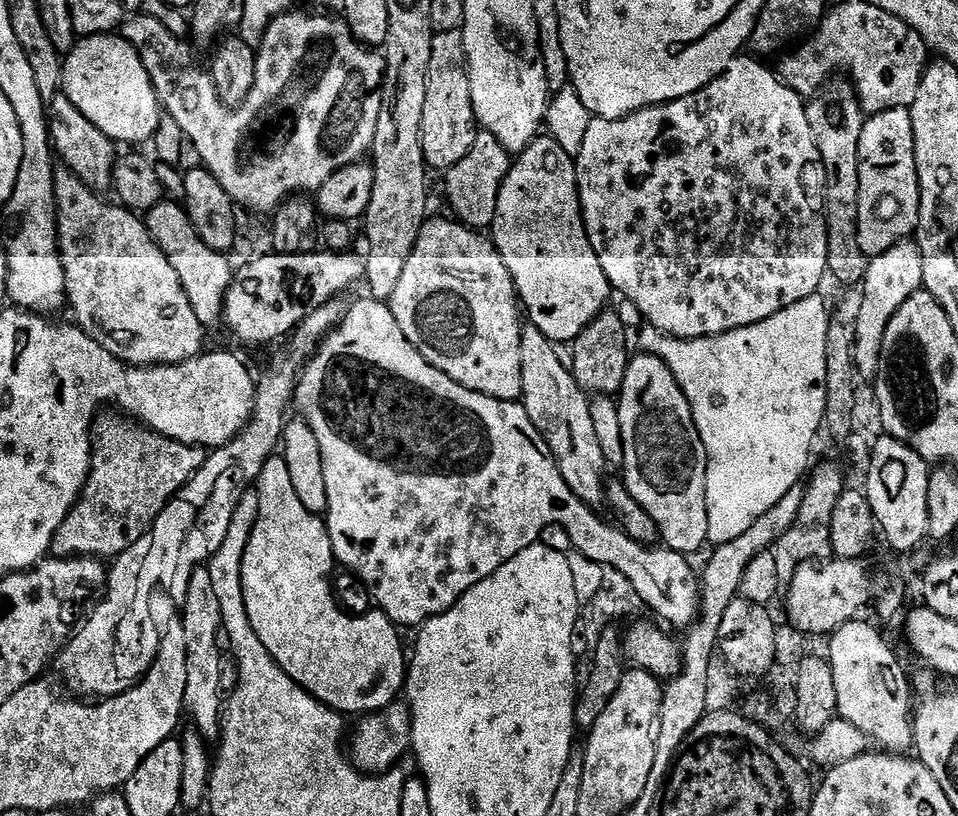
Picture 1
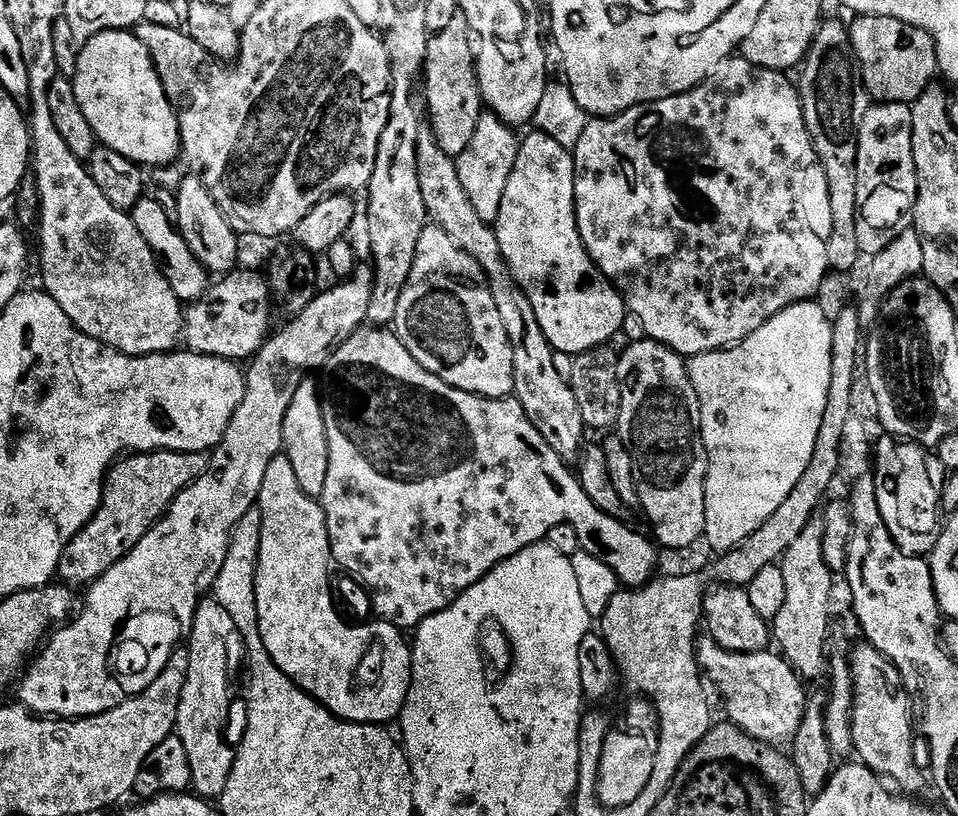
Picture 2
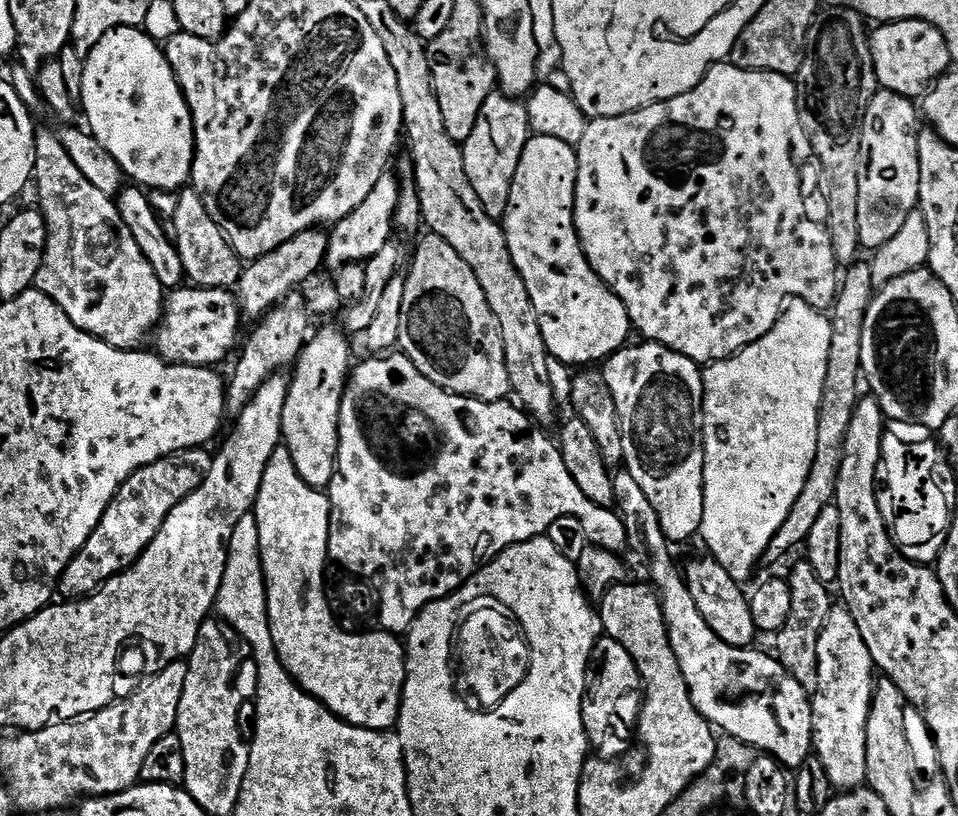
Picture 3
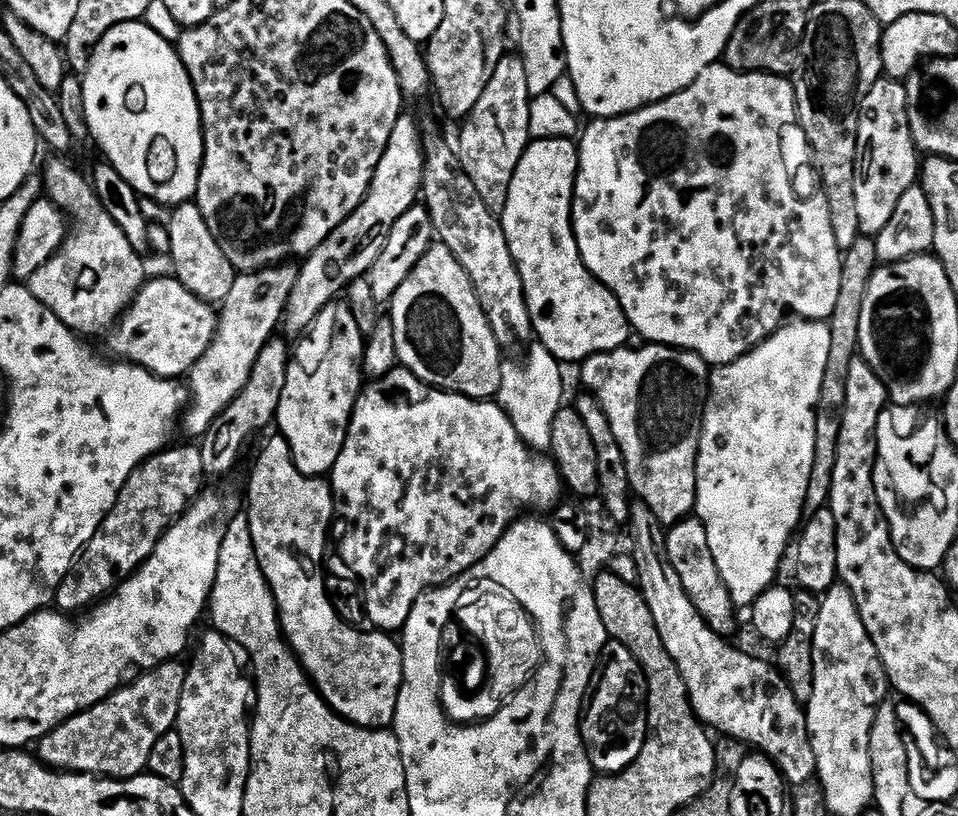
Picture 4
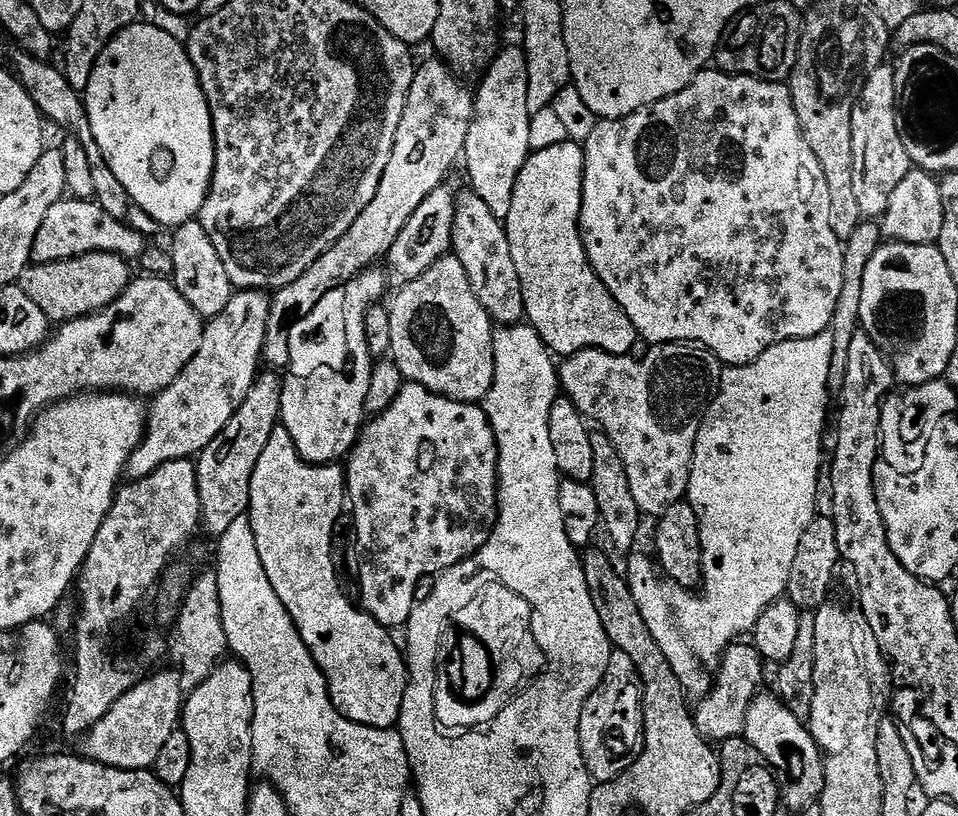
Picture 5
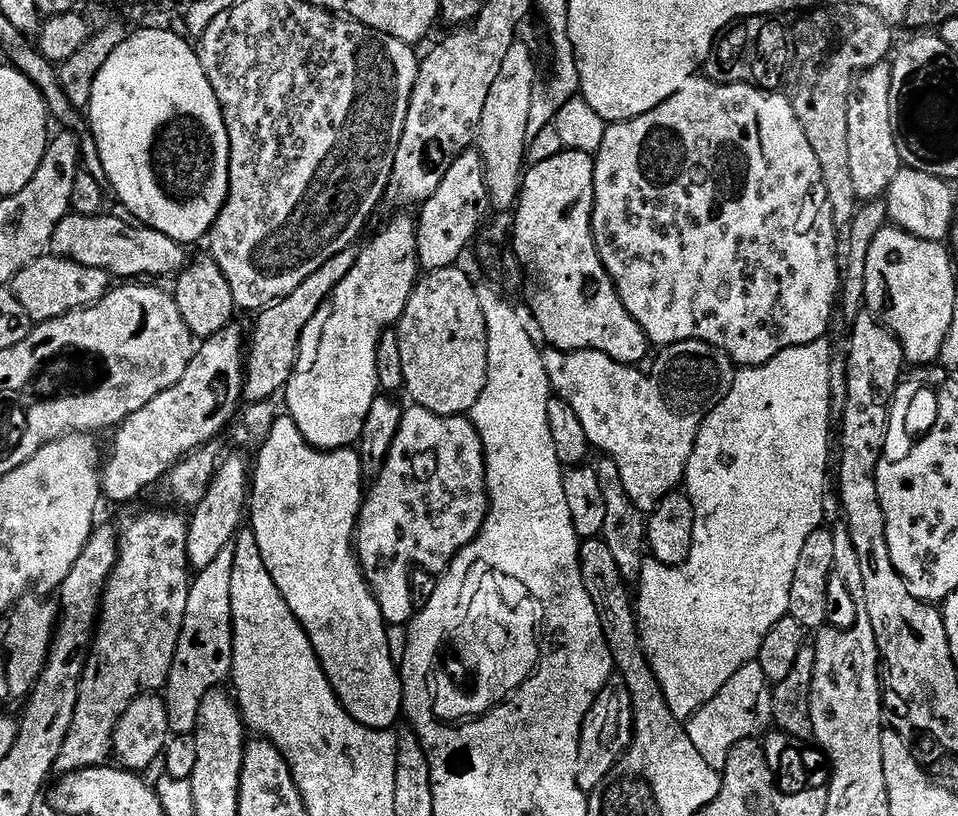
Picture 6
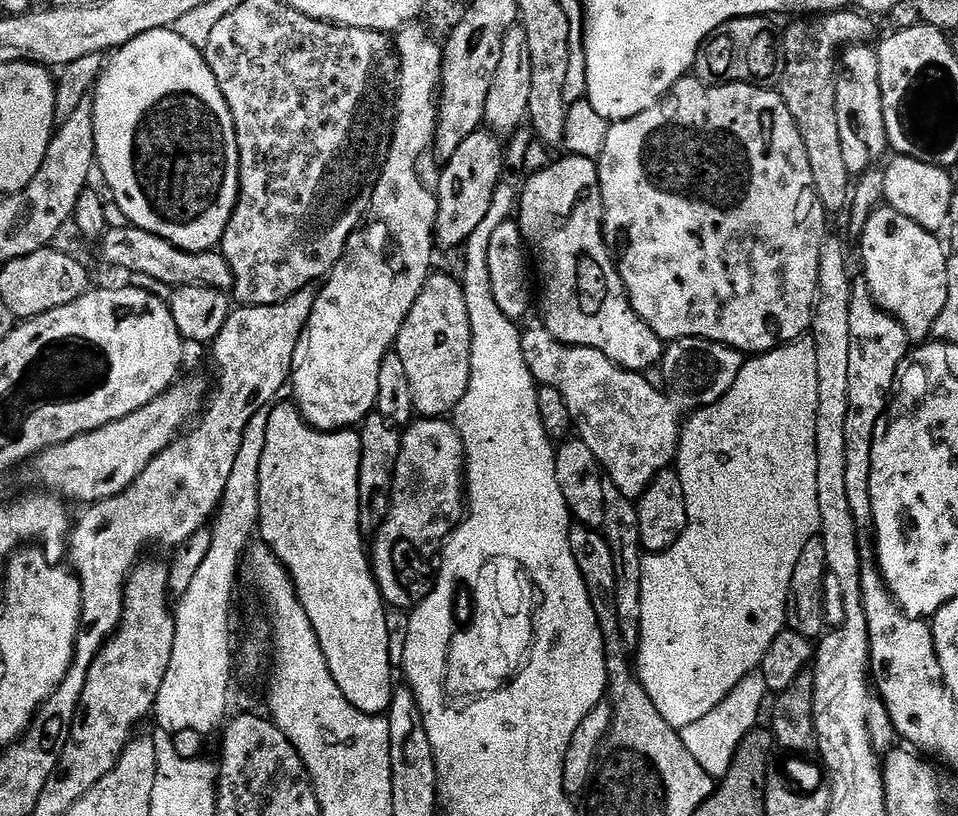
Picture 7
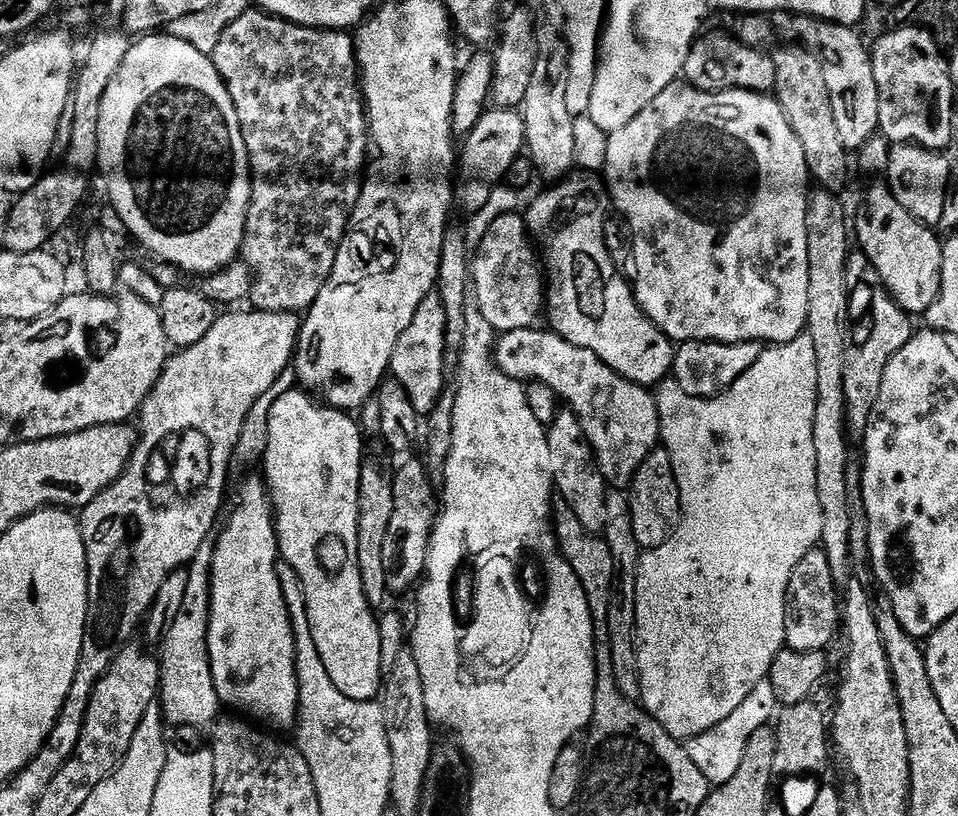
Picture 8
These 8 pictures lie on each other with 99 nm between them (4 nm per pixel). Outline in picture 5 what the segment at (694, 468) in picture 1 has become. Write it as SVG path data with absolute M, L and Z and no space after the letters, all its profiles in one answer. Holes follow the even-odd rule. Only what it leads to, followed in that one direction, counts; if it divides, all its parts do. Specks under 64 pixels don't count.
M657 344L647 349L644 360L635 360L635 355L615 356L609 352L603 352L601 348L587 348L581 352L567 357L558 368L558 384L563 395L572 401L572 404L589 421L597 420L599 431L606 433L610 442L618 450L622 462L626 466L626 478L630 478L630 491L634 493L634 502L638 502L641 513L645 517L659 518L670 506L681 503L688 495L688 483L690 482L690 470L692 469L692 459L694 458L694 446L698 438L698 430L704 421L704 414L708 410L708 405L713 396L720 390L720 379L724 373L725 365L721 364L719 358L703 344Z

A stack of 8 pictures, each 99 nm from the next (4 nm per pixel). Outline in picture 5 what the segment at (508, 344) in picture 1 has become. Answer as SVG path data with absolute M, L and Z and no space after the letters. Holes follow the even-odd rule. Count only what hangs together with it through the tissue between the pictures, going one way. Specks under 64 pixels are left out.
M451 254L443 256L441 260L434 262L434 266L430 266L430 270L426 270L426 274L414 278L397 292L400 293L397 294L396 301L390 304L390 338L392 339L390 356L391 359L396 361L398 370L402 370L405 381L421 384L432 392L436 392L439 396L445 396L451 400L460 400L464 404L483 401L494 382L494 321L482 306L482 302L478 302L478 298L470 286L470 278L466 278L466 270L462 270L462 262L458 262L458 258Z

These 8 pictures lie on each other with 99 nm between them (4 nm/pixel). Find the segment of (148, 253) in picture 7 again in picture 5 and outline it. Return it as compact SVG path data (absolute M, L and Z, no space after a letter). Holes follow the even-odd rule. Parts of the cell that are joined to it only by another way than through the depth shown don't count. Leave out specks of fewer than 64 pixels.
M65 198L54 202L50 210L46 210L46 222L38 230L38 238L34 238L32 264L53 264L63 260L73 260L91 252L109 252L120 256L123 260L135 262L144 252L146 237L138 233L125 221L114 218L114 214L106 214L102 206L91 200L73 200Z

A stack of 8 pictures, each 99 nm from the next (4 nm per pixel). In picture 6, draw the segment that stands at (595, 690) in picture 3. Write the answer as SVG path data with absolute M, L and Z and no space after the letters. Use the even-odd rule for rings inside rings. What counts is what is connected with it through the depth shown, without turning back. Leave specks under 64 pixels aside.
M610 682L596 695L596 701L586 714L580 731L580 749L576 763L578 786L586 794L593 792L610 774L632 743L632 699L623 682Z

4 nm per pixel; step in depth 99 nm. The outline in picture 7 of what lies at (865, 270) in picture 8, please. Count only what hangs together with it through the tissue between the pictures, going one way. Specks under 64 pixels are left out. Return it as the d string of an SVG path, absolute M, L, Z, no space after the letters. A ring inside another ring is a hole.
M853 279L850 302L849 413L846 414L846 491L854 522L860 530L873 527L868 485L872 451L882 417L889 411L890 397L898 384L898 366L908 357L909 351L910 341L904 327L889 312L883 312L876 305L865 280Z

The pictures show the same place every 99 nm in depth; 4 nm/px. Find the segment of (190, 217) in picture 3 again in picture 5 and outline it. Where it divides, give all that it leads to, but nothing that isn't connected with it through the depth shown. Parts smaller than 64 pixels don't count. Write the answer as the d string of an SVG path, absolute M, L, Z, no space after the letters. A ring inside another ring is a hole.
M199 219L186 222L175 229L172 236L172 273L170 279L177 290L194 306L199 316L211 318L222 314L234 294L230 274L226 274L226 266L222 266L222 258L218 258L218 250L214 250L214 242L210 242L210 234L200 224Z

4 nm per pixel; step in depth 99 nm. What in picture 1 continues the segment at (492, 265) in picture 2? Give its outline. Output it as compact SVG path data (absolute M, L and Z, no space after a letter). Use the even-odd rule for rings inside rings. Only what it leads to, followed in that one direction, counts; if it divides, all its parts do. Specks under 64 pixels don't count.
M530 322L525 323L521 327L520 337L522 338L522 403L526 414L530 422L534 422L538 434L542 434L546 446L552 451L552 457L556 459L556 465L566 486L570 486L576 497L589 508L599 509L599 504L603 505L606 500L606 475L604 476L606 465L602 449L598 447L594 422L590 418L589 397L578 386L578 382L572 376L571 367L561 365L561 353L557 345L550 338L546 338L546 334L538 330L538 326Z

